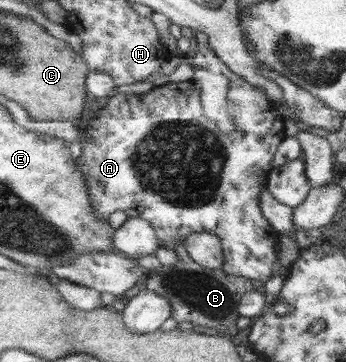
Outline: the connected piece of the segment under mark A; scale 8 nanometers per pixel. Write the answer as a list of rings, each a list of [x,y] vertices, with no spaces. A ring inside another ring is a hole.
[[[197,31],[193,35],[197,39],[197,50],[189,62],[195,72],[203,68],[213,74],[223,74],[229,80],[227,118],[233,124],[233,134],[221,132],[218,123],[203,112],[201,87],[195,78],[187,82],[166,82],[143,94],[119,93],[109,98],[103,116],[93,120],[91,128],[87,129],[88,140],[83,142],[83,154],[75,158],[75,163],[83,169],[83,175],[87,175],[94,210],[101,220],[117,210],[123,210],[128,217],[141,217],[155,229],[159,246],[170,249],[177,246],[177,241],[187,240],[191,233],[216,234],[223,245],[223,272],[266,281],[281,268],[280,234],[263,216],[261,192],[268,186],[275,152],[287,136],[285,118],[261,88],[235,74],[215,55],[205,33]]]

